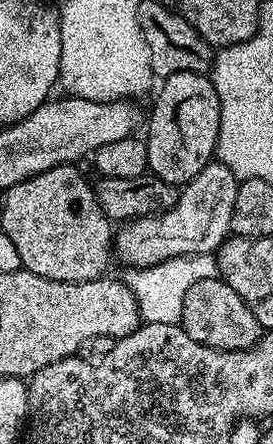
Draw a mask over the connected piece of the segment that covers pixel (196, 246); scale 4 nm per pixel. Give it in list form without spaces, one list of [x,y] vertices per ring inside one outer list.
[[[212,162],[189,180],[179,191],[178,200],[164,212],[142,214],[125,221],[117,229],[112,244],[116,256],[131,269],[146,268],[178,256],[205,256],[217,253],[219,246],[231,235],[232,206],[236,206],[236,190],[240,183],[234,171],[221,162]]]

